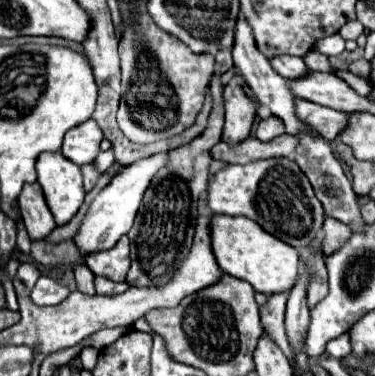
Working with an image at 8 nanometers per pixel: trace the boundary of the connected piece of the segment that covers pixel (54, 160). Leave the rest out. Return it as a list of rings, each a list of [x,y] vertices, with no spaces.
[[[43,152],[35,164],[37,168],[37,182],[43,188],[47,206],[57,222],[57,226],[65,226],[81,208],[83,200],[85,200],[85,192],[83,192],[83,178],[81,178],[81,168],[77,164],[71,164],[71,160],[67,160],[61,152]]]

